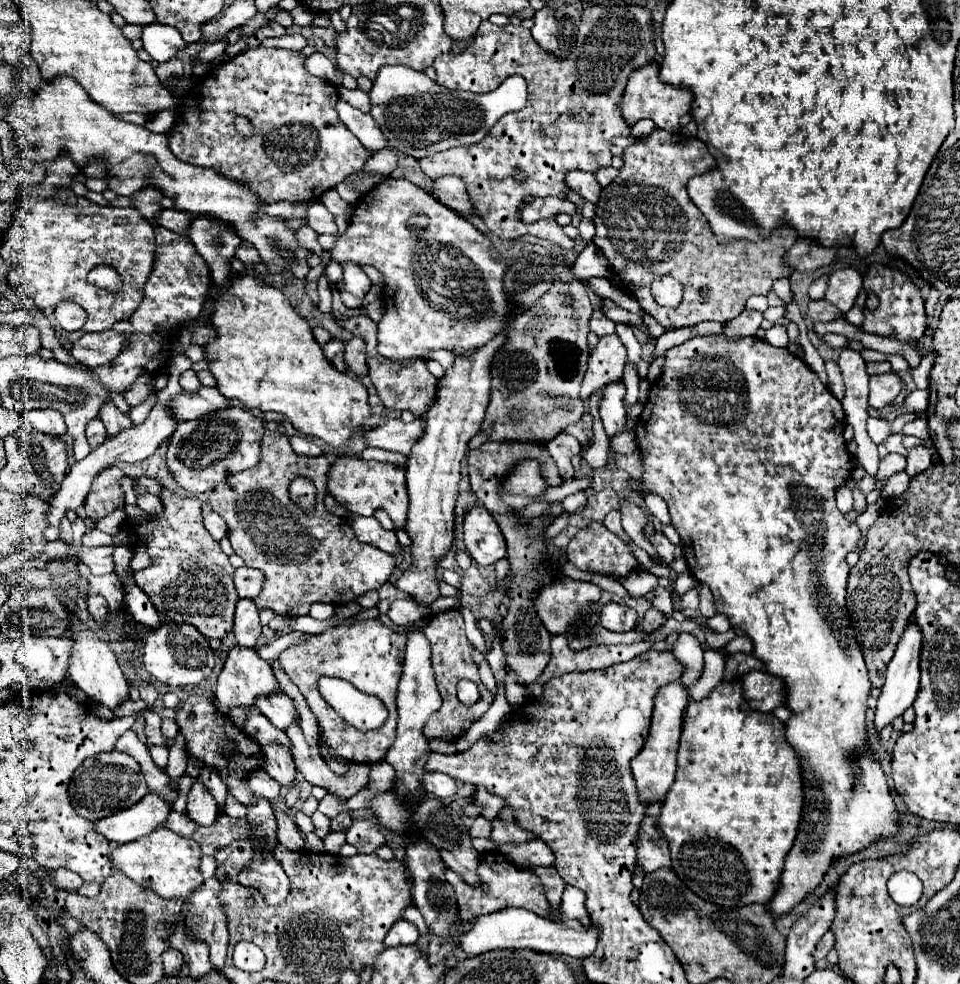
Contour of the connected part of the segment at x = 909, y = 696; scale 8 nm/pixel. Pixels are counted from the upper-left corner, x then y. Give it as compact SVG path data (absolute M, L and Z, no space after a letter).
M910 623L898 641L892 661L888 663L886 683L878 697L878 707L876 707L876 717L874 717L876 733L880 733L884 725L892 723L894 717L900 717L914 703L918 695L918 683L920 683L920 649L922 649L922 631L916 623Z

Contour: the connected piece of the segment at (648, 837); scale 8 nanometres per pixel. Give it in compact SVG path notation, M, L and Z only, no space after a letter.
M644 825L638 833L638 859L646 873L652 873L660 867L670 867L670 851L664 839L658 835L656 825Z

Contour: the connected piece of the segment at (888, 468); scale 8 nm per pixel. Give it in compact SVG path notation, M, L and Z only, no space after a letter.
M886 455L882 461L880 461L880 469L878 469L878 481L880 479L886 479L886 477L892 477L894 473L900 473L906 469L906 457L902 455Z

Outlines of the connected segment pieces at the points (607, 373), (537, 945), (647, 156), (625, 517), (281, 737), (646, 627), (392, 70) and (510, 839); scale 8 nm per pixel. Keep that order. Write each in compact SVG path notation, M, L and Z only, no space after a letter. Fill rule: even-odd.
M612 333L600 339L588 359L586 377L580 391L582 401L586 401L602 385L612 383L612 379L622 379L624 365L626 365L626 347L618 339L618 335Z
M504 909L492 915L482 915L476 919L476 923L460 935L458 941L460 949L468 955L482 955L494 949L532 949L538 953L558 953L558 955L570 955L576 959L584 959L594 953L596 949L596 927L580 927L580 923L554 923L550 919L540 919L538 915L532 915L532 911L524 909Z
M656 129L650 135L642 135L638 143L624 149L624 165L618 173L618 177L602 189L600 199L596 203L596 233L592 237L592 243L604 253L614 273L624 283L624 289L640 303L640 307L652 315L660 325L664 327L690 327L702 321L718 321L728 323L734 317L740 315L740 311L746 305L746 299L752 295L768 295L772 289L772 281L780 277L790 277L790 267L782 261L786 251L796 243L796 231L790 227L782 227L772 231L770 241L760 243L748 243L748 241L736 241L728 245L716 243L708 221L698 211L698 207L688 199L686 183L692 175L704 173L714 167L714 157L708 153L706 145L696 139L682 133L668 133L664 129ZM656 275L670 275L678 279L684 287L684 299L678 307L660 307L652 295L650 285ZM702 291L708 291L708 297L702 299Z
M622 503L620 505L620 513L622 513L622 527L626 531L626 535L632 539L632 541L642 541L644 543L644 533L642 529L648 525L648 519L646 515L642 513L642 509L634 503Z
M248 707L248 717L244 721L244 733L250 735L260 743L260 745L284 745L290 755L292 755L292 743L288 735L280 729L276 729L264 715L260 715L258 709Z
M648 609L646 615L644 615L644 619L636 625L636 631L650 633L650 631L658 629L662 623L664 623L664 615L660 611L656 611L656 609Z
M394 65L382 67L376 75L374 87L370 91L370 115L384 131L384 137L392 149L422 159L438 151L482 141L502 115L520 111L526 105L526 95L526 83L518 75L508 77L492 93L446 93L436 81L428 79L426 73L408 69L406 65Z
M496 819L494 821L490 841L494 841L496 845L504 845L504 843L524 843L524 841L530 841L530 839L536 839L536 835L520 829L518 825L506 823L504 819Z

